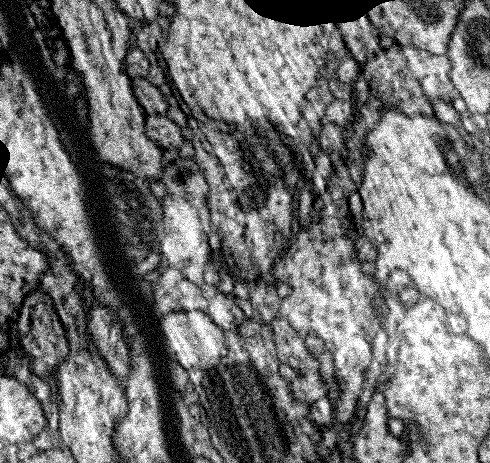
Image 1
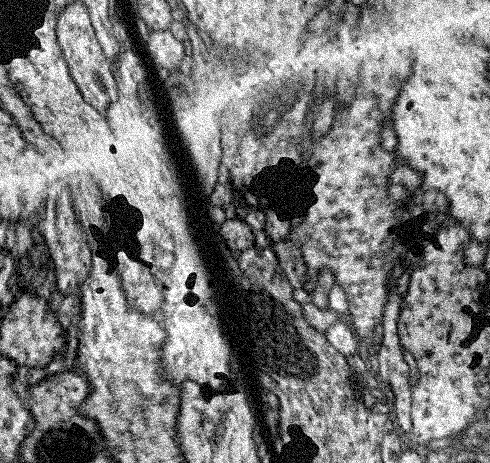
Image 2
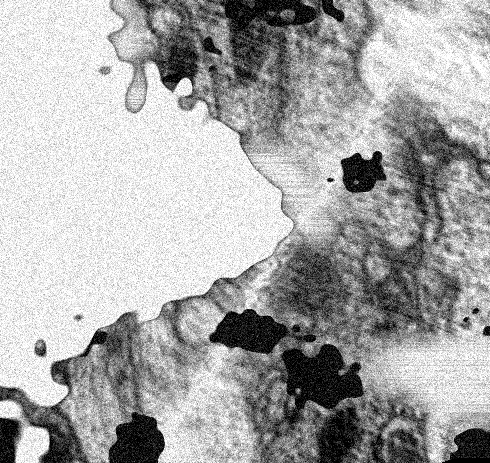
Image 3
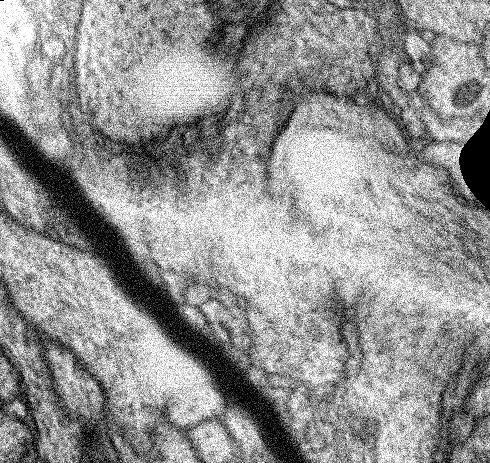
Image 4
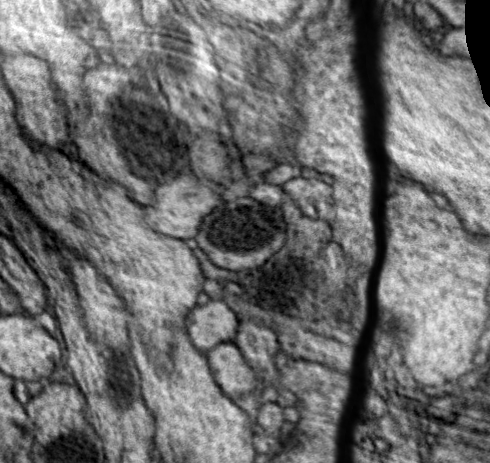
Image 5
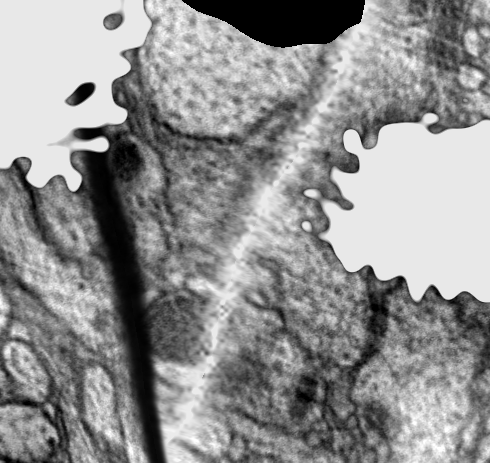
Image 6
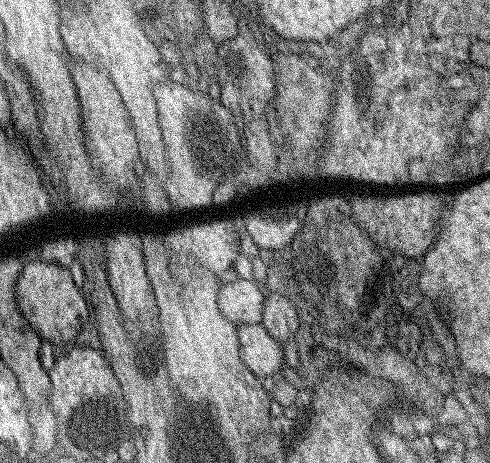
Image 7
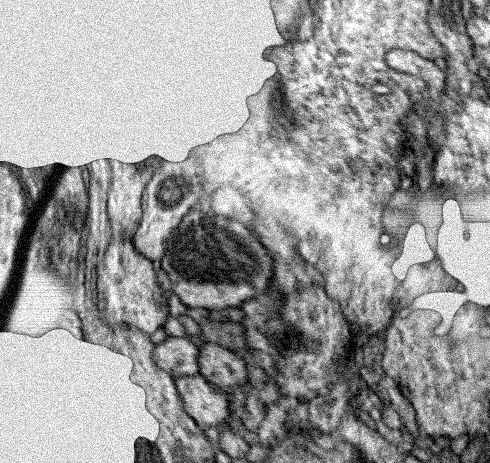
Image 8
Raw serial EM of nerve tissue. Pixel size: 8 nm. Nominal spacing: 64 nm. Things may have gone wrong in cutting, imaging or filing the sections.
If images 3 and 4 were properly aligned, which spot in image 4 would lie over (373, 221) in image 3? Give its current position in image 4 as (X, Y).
(299, 366)

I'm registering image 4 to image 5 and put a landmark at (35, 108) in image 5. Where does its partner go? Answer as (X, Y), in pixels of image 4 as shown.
(16, 190)

